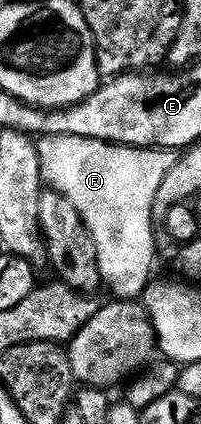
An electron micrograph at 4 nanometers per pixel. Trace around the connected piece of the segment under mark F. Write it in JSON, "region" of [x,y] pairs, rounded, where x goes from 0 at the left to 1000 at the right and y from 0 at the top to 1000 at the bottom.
{"region":[[[234,321],[194,328],[184,344],[214,427],[264,450],[338,467],[358,486],[378,486],[398,514],[458,552],[512,663],[567,677],[562,696],[582,705],[692,705],[756,658],[746,639],[786,604],[786,575],[766,568],[776,540],[756,528],[756,476],[776,469],[776,453],[816,429],[821,413],[866,392],[871,361],[796,349],[642,349],[612,340],[522,340],[493,330],[423,330],[373,321]]]}

